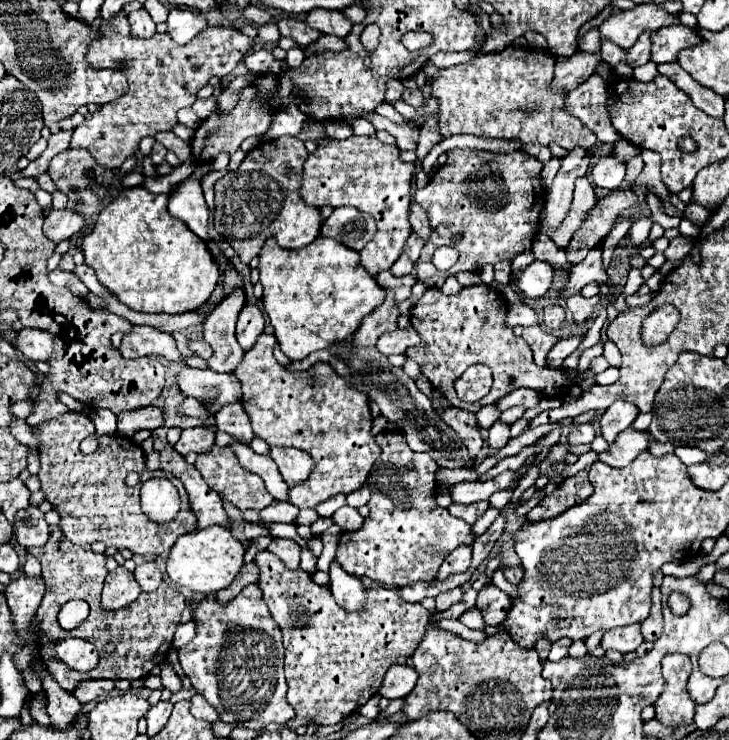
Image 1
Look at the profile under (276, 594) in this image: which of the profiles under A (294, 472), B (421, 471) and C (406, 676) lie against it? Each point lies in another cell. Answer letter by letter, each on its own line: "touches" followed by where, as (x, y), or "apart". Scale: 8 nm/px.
A: apart
B: touches (385, 586)
C: touches (386, 672)

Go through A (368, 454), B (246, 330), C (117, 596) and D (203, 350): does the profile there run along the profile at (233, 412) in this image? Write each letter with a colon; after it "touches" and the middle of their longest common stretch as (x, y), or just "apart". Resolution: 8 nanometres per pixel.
A: touches (248, 417)
B: apart
C: apart
D: apart

